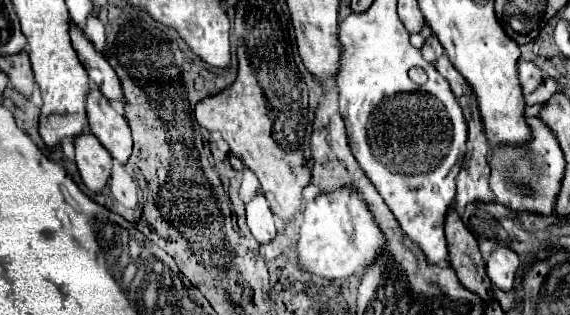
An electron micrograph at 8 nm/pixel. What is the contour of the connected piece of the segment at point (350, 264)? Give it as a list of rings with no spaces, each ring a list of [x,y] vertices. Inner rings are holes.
[[[352,186],[338,188],[328,194],[318,194],[304,208],[304,220],[300,226],[300,240],[296,244],[296,256],[300,264],[322,278],[338,280],[350,276],[362,276],[368,264],[380,254],[384,246],[384,236],[380,228],[374,226],[370,214],[368,220],[360,218],[358,210],[366,210],[364,202],[356,196]]]

